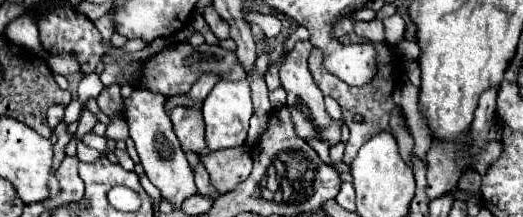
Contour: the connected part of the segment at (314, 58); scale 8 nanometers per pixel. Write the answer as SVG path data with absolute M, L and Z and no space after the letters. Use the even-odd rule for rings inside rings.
M374 44L374 48L376 48L378 72L376 72L376 76L372 78L372 82L368 82L368 84L364 84L364 86L348 86L348 84L344 84L340 78L328 74L328 72L322 68L322 58L320 58L322 52L320 52L318 48L314 48L312 54L310 54L310 58L308 58L308 68L310 68L310 74L314 76L316 86L318 86L324 94L332 96L332 98L342 106L342 114L344 114L342 120L344 120L344 122L348 124L348 128L350 128L350 138L348 138L348 142L346 142L346 152L344 152L344 162L346 162L346 164L350 164L350 162L354 160L354 156L358 154L360 146L362 146L368 138L372 138L374 134L378 134L378 132L382 132L382 130L390 130L388 118L390 118L390 110L394 108L392 90L394 90L394 84L396 84L394 80L396 80L400 62L392 56L392 52L390 52L390 48L388 48L386 44ZM354 114L362 114L364 120L362 120L362 122L354 122L354 120L352 120Z

